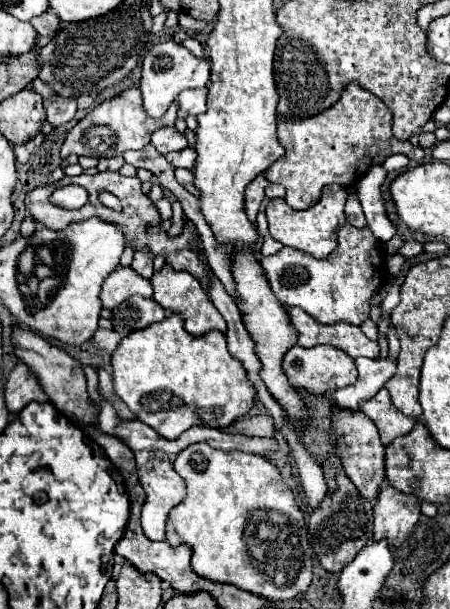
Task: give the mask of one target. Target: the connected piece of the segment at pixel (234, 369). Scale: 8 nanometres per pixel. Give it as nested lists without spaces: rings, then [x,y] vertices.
[[[168,315],[164,321],[154,323],[146,329],[126,335],[116,351],[112,353],[112,377],[114,393],[128,405],[138,421],[150,425],[160,437],[172,441],[194,425],[208,427],[228,427],[234,419],[246,415],[252,405],[256,391],[246,379],[246,371],[240,361],[236,361],[228,349],[226,339],[220,331],[210,331],[204,337],[194,337],[184,329],[184,319],[180,315]]]

